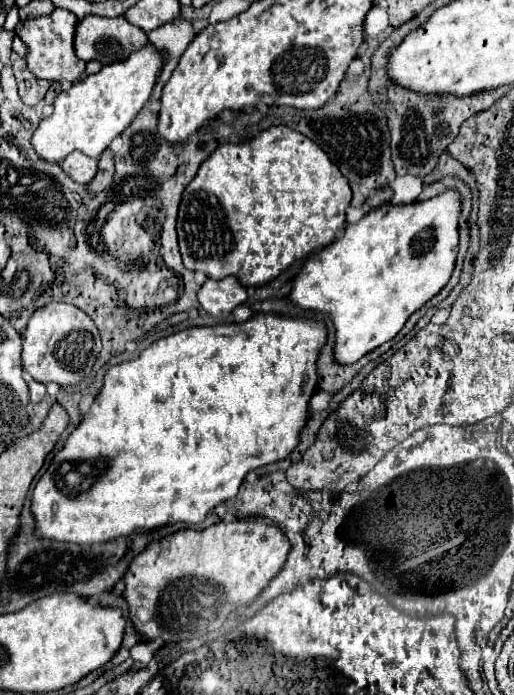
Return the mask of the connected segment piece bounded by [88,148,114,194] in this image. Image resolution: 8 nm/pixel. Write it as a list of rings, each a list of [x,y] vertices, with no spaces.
[[[106,148],[98,158],[98,172],[92,178],[92,182],[88,184],[90,192],[96,194],[96,192],[104,190],[112,182],[112,176],[114,176],[114,156],[112,156],[112,150]]]

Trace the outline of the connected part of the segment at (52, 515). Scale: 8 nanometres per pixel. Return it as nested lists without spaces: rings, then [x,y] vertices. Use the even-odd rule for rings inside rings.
[[[268,314],[268,316],[252,316],[242,324],[214,324],[214,326],[186,328],[182,332],[156,340],[140,354],[140,358],[110,366],[104,376],[104,386],[90,408],[90,414],[82,418],[80,426],[68,436],[64,448],[52,458],[50,466],[40,476],[32,492],[30,510],[36,522],[34,534],[38,538],[58,540],[58,542],[98,544],[118,536],[128,536],[136,530],[154,530],[174,522],[200,524],[214,506],[236,496],[244,476],[250,470],[272,464],[276,460],[284,460],[294,450],[296,442],[300,440],[300,430],[308,422],[308,402],[316,392],[316,384],[318,384],[316,358],[324,342],[326,342],[326,328],[322,322],[312,322],[304,318],[280,318]]]

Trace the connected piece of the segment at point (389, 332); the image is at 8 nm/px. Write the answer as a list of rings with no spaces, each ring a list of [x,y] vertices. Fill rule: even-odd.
[[[446,190],[432,200],[414,202],[408,206],[382,204],[372,210],[356,224],[348,224],[344,236],[328,244],[320,254],[308,256],[302,270],[292,282],[288,300],[302,310],[314,310],[326,314],[336,330],[334,360],[338,364],[354,364],[364,354],[392,340],[410,314],[422,308],[432,296],[436,296],[454,270],[456,248],[458,248],[458,216],[460,216],[460,196],[454,190]]]

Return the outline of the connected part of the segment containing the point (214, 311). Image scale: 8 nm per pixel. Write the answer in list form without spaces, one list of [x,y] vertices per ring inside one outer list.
[[[234,276],[222,280],[208,278],[198,290],[198,302],[210,316],[228,318],[236,306],[246,302],[246,290]]]

